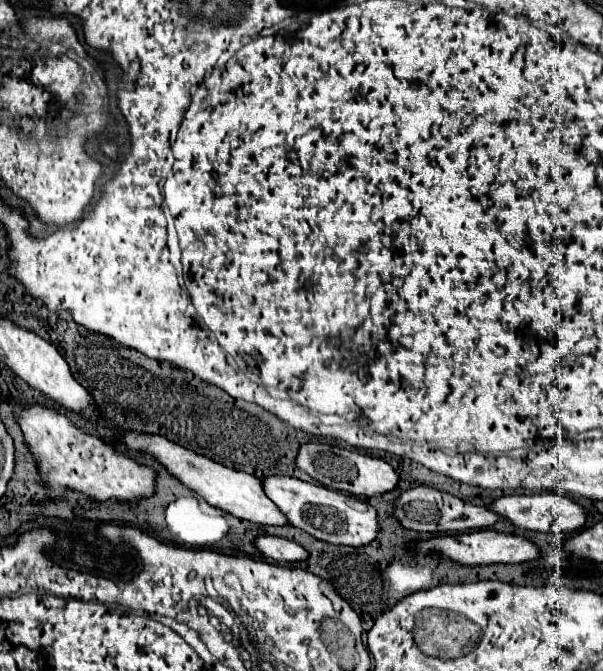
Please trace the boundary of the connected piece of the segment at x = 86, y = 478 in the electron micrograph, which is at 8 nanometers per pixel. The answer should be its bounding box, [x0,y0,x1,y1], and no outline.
[17,404,155,500]

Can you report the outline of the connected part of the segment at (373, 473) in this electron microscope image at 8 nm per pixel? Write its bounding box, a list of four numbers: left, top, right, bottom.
[295,442,399,496]

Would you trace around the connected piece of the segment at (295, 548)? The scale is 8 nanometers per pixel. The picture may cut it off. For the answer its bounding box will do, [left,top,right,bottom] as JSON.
[253,534,309,562]

